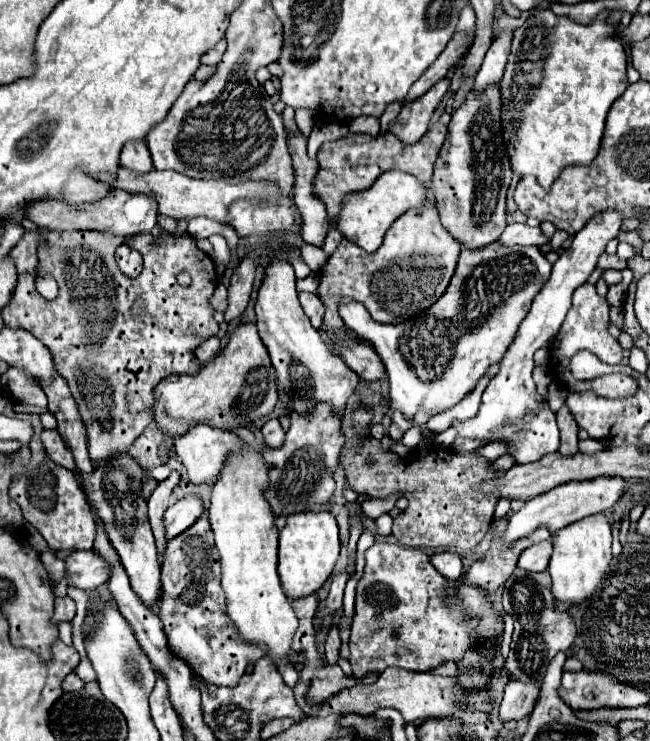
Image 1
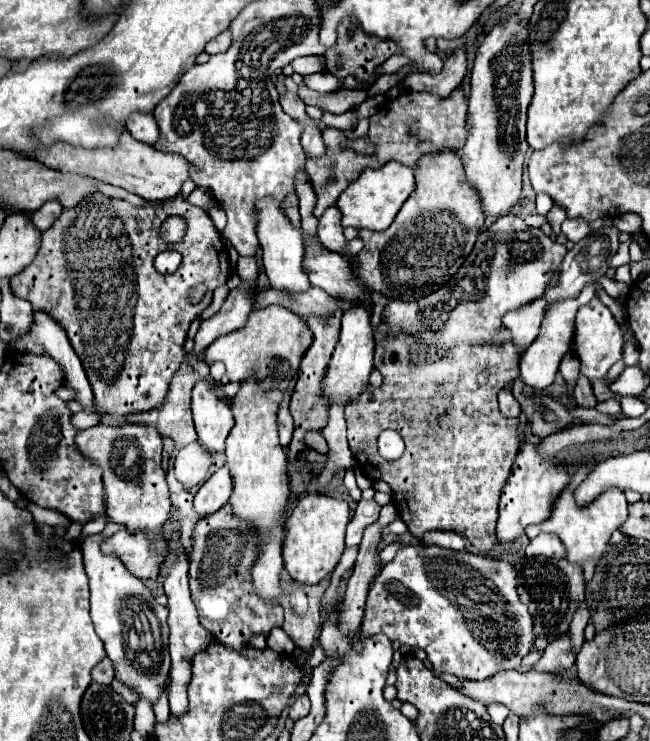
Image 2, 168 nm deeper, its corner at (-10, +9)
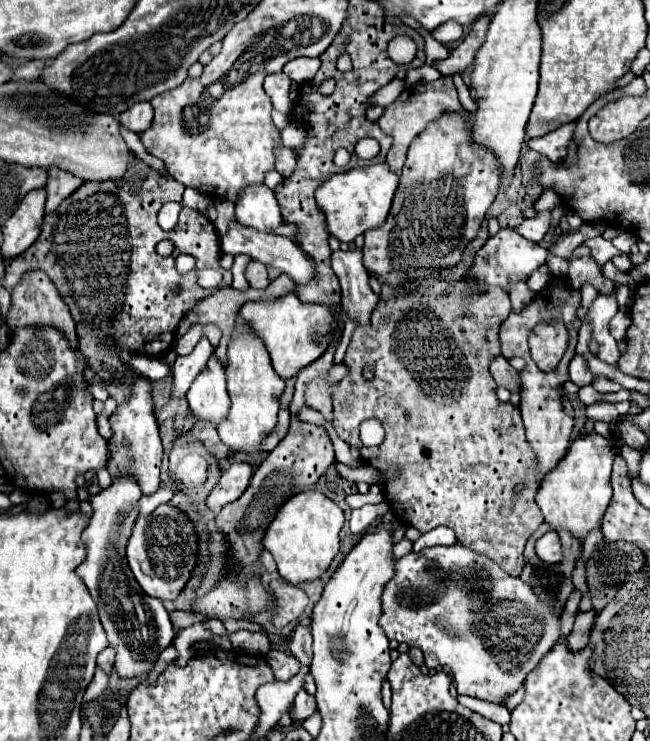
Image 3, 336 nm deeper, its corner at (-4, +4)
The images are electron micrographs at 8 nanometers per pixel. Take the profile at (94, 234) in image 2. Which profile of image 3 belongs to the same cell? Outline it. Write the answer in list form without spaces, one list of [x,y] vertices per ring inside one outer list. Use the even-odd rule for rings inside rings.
[[[138,158],[138,164],[134,164],[134,184],[126,184],[126,180],[102,180],[102,182],[84,182],[78,190],[74,190],[52,214],[44,216],[42,232],[38,240],[20,256],[4,260],[6,276],[2,280],[6,290],[12,290],[22,274],[28,270],[42,270],[46,272],[54,286],[58,288],[60,296],[64,298],[66,306],[70,308],[72,318],[76,320],[76,332],[78,332],[78,348],[88,360],[88,364],[98,372],[112,372],[112,374],[124,374],[132,368],[124,364],[118,358],[118,352],[142,352],[150,356],[160,356],[168,352],[174,346],[174,336],[180,320],[190,312],[190,308],[212,294],[212,290],[204,290],[196,284],[196,272],[202,268],[216,268],[222,272],[222,286],[232,284],[232,272],[222,270],[218,264],[220,258],[220,242],[218,234],[214,230],[214,224],[208,220],[208,216],[184,206],[180,210],[178,224],[172,230],[162,230],[156,222],[156,214],[166,202],[182,202],[184,184],[176,182],[174,178],[168,178],[160,174],[158,170],[152,170],[144,160]],[[160,240],[170,240],[174,244],[174,252],[170,256],[160,256],[156,252],[156,244]],[[190,254],[196,260],[194,270],[190,274],[178,274],[176,272],[176,256]],[[172,286],[182,286],[184,290],[174,296]]]

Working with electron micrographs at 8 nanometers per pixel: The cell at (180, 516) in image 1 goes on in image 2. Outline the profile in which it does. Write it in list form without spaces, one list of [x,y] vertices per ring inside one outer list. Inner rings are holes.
[[[226,467],[218,469],[196,493],[194,511],[198,515],[210,515],[226,505],[228,495],[232,493],[232,477]]]

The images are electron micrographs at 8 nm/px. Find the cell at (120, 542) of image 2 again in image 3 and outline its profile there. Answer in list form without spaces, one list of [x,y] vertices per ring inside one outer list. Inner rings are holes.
[[[160,504],[152,514],[136,520],[128,542],[128,564],[134,578],[148,596],[176,600],[198,562],[198,536],[190,518],[172,504]]]

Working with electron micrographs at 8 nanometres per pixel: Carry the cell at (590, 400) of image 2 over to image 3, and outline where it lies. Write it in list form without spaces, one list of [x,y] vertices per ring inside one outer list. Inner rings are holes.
[[[576,354],[570,362],[570,380],[578,386],[586,386],[592,380],[592,372],[588,368],[588,362],[582,354]]]

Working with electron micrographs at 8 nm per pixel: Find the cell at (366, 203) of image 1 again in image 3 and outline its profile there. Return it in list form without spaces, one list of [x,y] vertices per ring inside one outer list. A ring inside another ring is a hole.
[[[386,164],[360,166],[336,176],[328,176],[316,192],[318,208],[326,216],[328,234],[338,238],[340,242],[352,242],[358,234],[382,226],[388,216],[396,188],[398,188],[398,174],[390,172]]]

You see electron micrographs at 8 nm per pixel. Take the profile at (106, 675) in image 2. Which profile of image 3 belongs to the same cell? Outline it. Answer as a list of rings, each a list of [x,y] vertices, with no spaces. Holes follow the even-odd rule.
[[[112,646],[104,648],[100,654],[98,654],[98,666],[104,670],[104,672],[110,672],[112,666],[114,666],[114,656],[116,656],[116,650]]]

